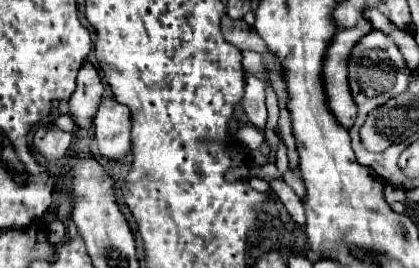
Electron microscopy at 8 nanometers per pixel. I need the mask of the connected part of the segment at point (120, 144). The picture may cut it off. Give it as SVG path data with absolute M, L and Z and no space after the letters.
M104 98L100 102L100 108L98 108L92 122L94 122L96 148L100 150L102 156L120 158L130 150L130 144L132 144L132 138L130 138L130 108L126 108L124 104L118 104L114 98Z

